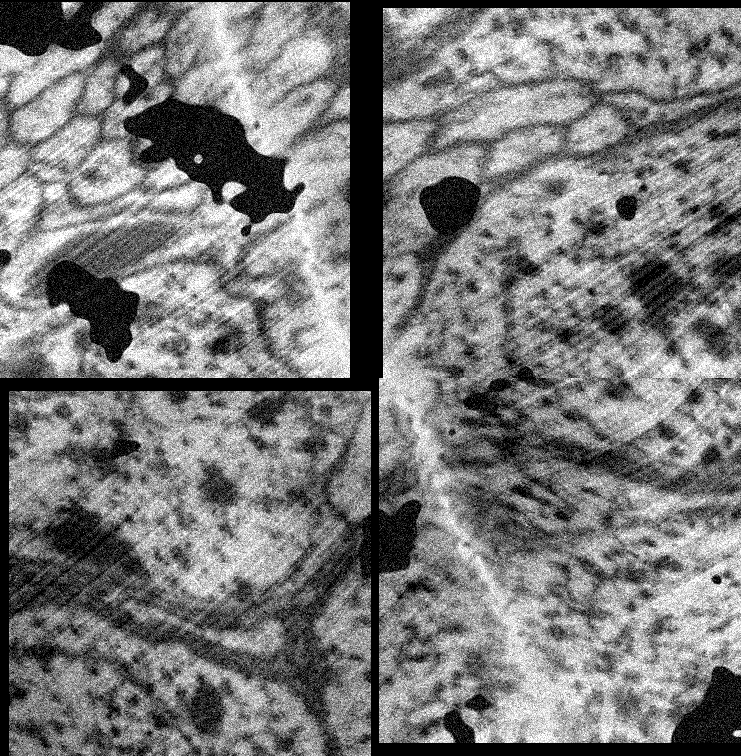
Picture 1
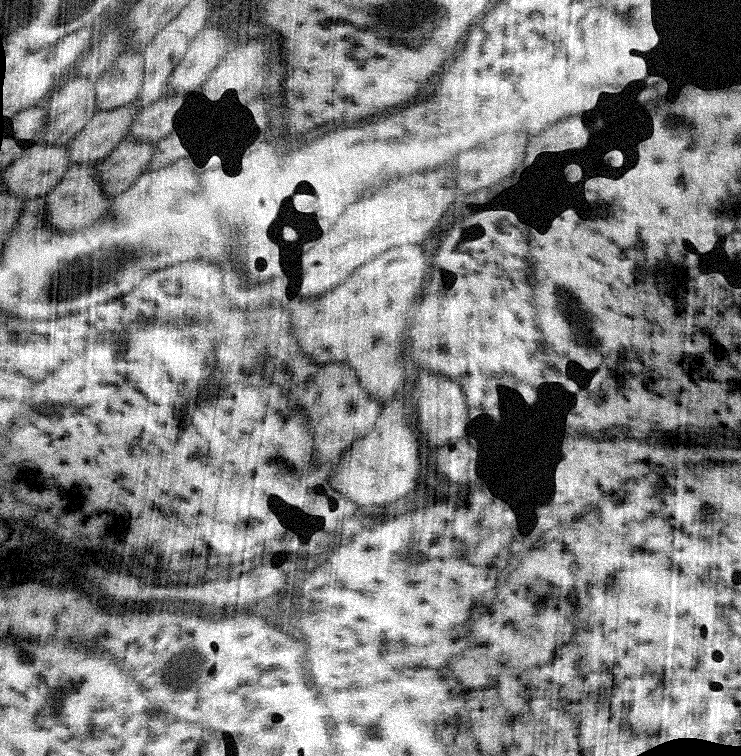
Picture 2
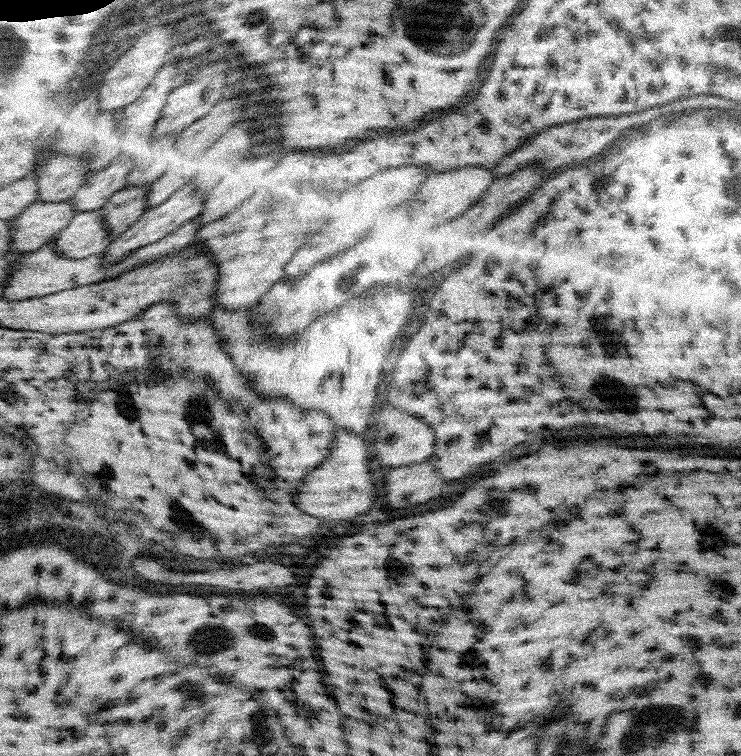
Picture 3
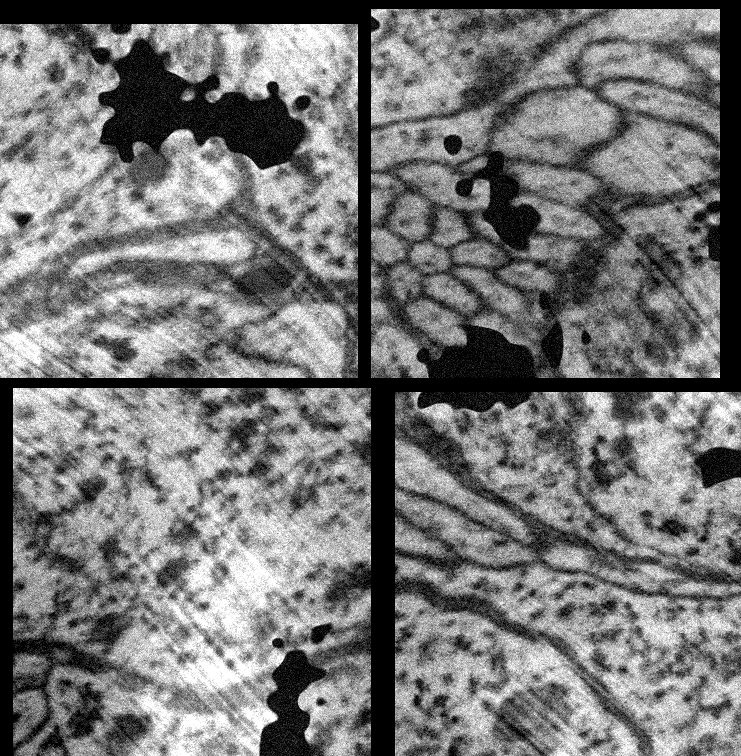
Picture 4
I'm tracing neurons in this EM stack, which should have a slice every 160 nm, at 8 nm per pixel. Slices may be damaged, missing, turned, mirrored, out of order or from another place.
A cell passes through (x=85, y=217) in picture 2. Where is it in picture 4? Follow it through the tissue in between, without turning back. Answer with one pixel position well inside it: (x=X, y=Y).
(x=411, y=215)

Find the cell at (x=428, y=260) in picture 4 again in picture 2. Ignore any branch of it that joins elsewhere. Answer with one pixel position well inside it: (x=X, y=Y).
(x=104, y=133)

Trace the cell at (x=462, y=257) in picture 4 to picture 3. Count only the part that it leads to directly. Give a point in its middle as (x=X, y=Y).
(x=152, y=166)

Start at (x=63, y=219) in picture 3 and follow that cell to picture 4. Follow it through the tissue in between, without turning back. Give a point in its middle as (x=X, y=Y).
(x=377, y=241)

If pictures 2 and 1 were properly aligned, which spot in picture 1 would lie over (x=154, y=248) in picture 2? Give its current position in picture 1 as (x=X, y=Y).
(x=124, y=258)

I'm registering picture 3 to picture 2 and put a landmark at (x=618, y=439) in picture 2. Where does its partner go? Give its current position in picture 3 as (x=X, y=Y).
(x=611, y=457)

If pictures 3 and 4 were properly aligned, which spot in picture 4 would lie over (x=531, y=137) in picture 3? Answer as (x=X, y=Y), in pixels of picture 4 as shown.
(x=600, y=599)

